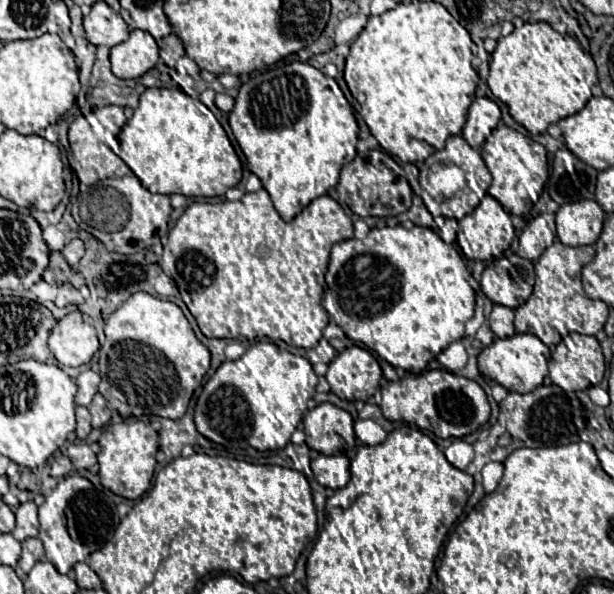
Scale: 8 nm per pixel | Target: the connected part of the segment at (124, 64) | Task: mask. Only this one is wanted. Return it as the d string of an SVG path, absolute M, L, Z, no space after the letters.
M134 29L124 43L110 49L112 73L120 79L142 77L158 61L158 45L148 31Z

